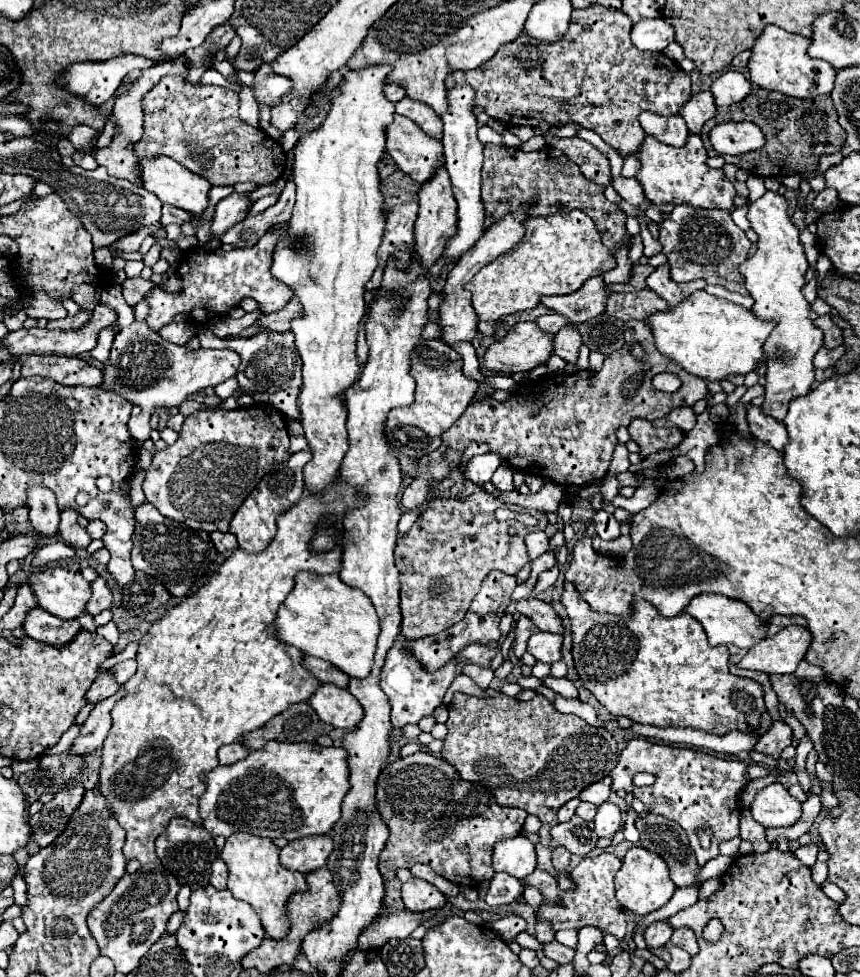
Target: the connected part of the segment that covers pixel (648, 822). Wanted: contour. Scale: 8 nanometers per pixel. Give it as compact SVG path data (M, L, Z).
M648 812L636 818L636 828L640 832L640 844L666 860L670 878L678 888L698 884L696 874L700 868L694 860L694 852L690 852L686 832L676 822Z

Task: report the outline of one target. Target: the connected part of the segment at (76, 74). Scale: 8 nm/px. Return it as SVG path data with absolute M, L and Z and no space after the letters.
M134 54L118 56L106 62L80 62L80 64L72 64L62 76L58 76L58 82L64 82L66 88L76 96L82 96L88 102L100 106L110 96L114 96L122 78L130 70L134 68L144 70L154 64L156 62L146 60L142 56L138 58Z

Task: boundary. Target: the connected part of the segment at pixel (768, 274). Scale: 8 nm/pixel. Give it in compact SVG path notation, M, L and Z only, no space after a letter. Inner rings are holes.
M766 192L760 200L750 202L748 220L752 230L758 234L758 250L752 258L740 264L740 274L744 276L744 286L754 298L752 312L762 320L774 320L776 328L766 340L766 400L762 404L764 414L784 420L788 404L792 398L804 396L810 392L814 382L812 358L822 346L822 330L814 326L810 318L810 304L802 294L806 286L808 262L798 238L798 228L788 218L788 204L784 196L776 192ZM778 346L792 354L790 360L778 356Z

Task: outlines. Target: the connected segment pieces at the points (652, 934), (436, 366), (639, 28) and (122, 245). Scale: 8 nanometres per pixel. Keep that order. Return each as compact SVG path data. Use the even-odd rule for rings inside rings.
M666 920L652 922L652 924L646 928L646 932L644 932L648 948L656 948L656 946L664 946L664 944L668 944L672 932L674 932L674 930L672 930L672 926L670 926Z
M442 340L422 342L414 350L410 374L416 380L416 400L412 406L388 414L386 436L396 456L426 456L440 446L442 434L464 414L478 390L478 382L464 376L462 356Z
M664 18L642 20L632 28L632 40L640 50L662 52L670 42L674 42L674 28Z
M160 224L144 226L144 228L140 228L140 230L136 230L136 232L132 232L132 234L128 234L128 236L124 236L124 238L116 240L116 242L114 242L114 244L110 244L108 248L110 248L112 252L116 252L116 254L120 254L120 252L138 252L138 248L140 248L142 240L144 240L146 236L154 236L154 234L156 234L156 230L158 230L158 226L160 226Z

